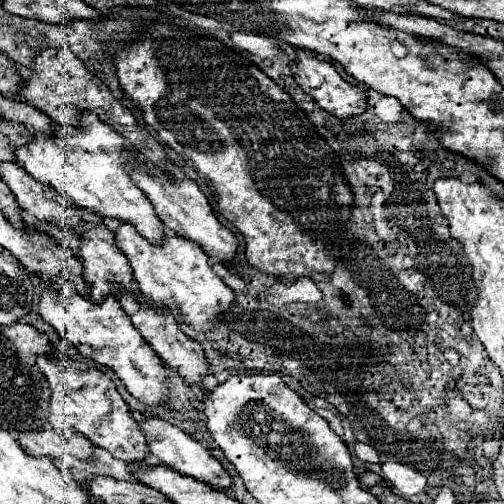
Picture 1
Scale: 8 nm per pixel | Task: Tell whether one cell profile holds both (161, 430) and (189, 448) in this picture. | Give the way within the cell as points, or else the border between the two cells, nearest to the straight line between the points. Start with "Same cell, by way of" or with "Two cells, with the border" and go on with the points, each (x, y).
Same cell, by way of (174, 436)

